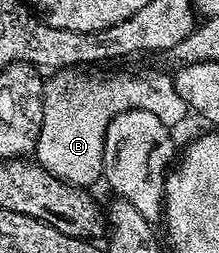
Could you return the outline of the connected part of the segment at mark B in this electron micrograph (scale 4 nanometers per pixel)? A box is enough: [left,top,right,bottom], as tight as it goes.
[35,69,190,188]

